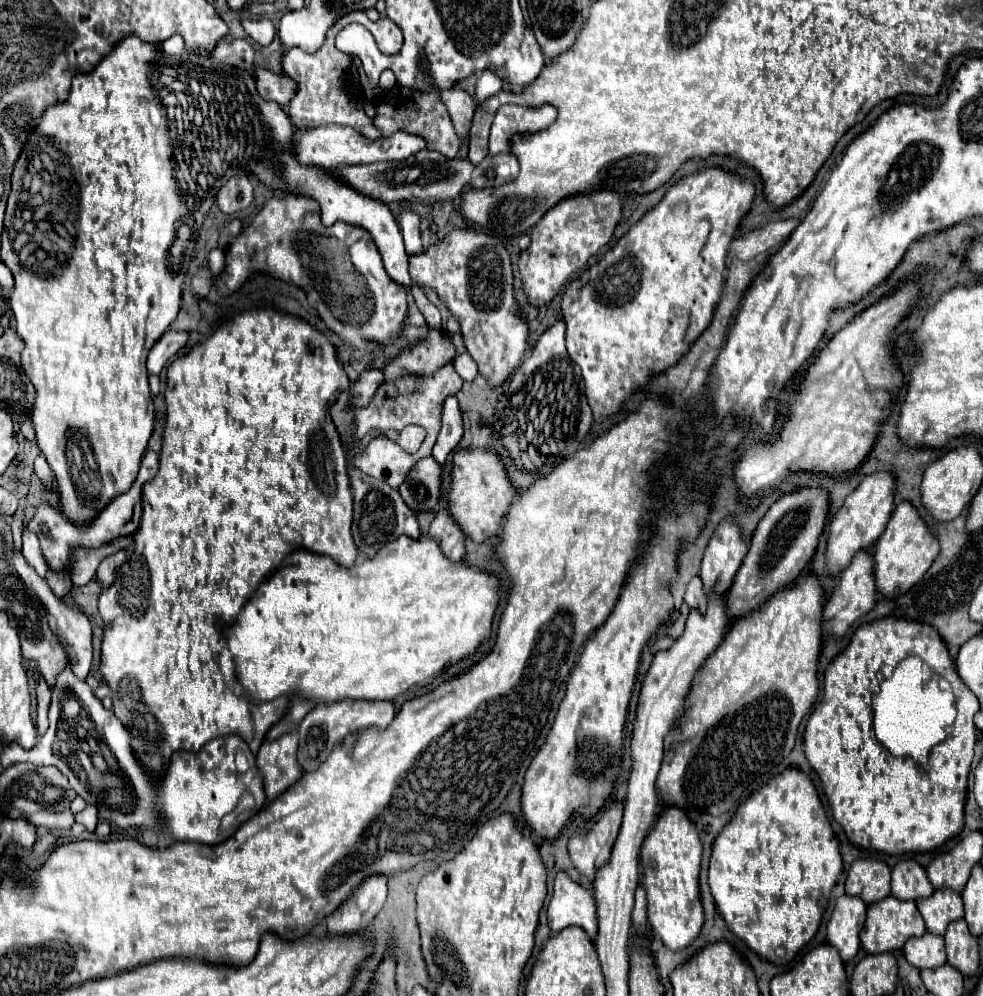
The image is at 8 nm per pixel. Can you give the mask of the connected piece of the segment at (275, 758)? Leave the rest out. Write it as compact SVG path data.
M282 734L274 742L264 742L256 754L256 770L264 780L266 802L272 802L286 788L290 788L296 780L300 780L302 772L296 762L298 750L298 734Z

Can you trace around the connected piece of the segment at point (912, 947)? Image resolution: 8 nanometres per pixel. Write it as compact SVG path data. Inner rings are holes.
M926 932L918 938L908 938L904 944L904 956L918 970L942 966L946 962L944 938L930 934L930 932Z

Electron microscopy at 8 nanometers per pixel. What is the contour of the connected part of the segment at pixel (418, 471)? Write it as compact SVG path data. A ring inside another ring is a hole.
M422 458L398 492L414 512L432 510L440 500L440 464L434 458Z

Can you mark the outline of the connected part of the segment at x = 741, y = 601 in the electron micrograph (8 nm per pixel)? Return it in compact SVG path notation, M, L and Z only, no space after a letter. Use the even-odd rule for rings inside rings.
M822 486L786 492L770 506L770 510L764 514L758 528L754 530L750 550L728 590L728 606L732 618L746 616L750 610L768 600L776 590L788 586L804 572L816 552L818 538L822 536L828 522L828 510L830 494Z

